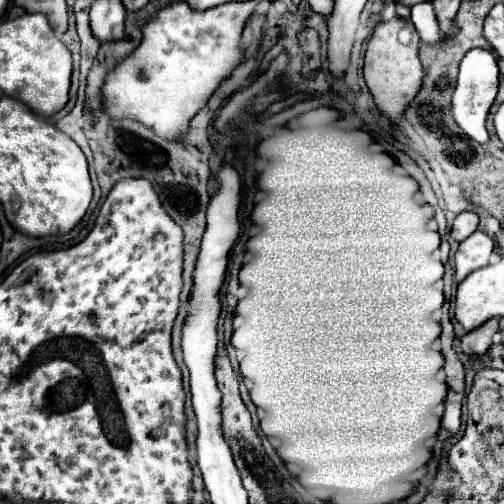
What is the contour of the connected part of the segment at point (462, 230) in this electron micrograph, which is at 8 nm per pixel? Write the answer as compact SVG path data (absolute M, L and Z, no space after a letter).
M462 212L454 218L454 224L452 224L452 238L456 242L462 242L464 238L468 238L478 226L478 214L474 212Z

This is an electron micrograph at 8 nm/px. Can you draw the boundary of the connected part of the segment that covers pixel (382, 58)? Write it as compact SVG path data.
M394 16L374 26L374 32L372 32L372 38L368 40L368 48L364 56L366 86L370 88L376 106L398 126L402 122L406 106L418 94L422 76L424 76L422 64L418 58L418 44L420 44L420 36L416 28L412 28L412 22Z

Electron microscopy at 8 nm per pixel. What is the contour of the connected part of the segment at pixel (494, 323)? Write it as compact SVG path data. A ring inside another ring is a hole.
M488 320L484 328L476 328L462 336L462 352L464 354L484 354L492 346L492 336L498 332L498 320Z

